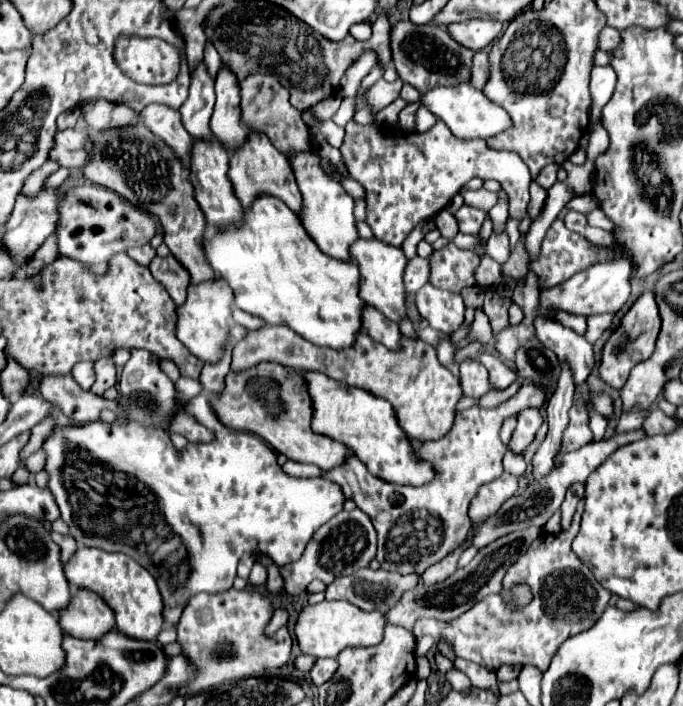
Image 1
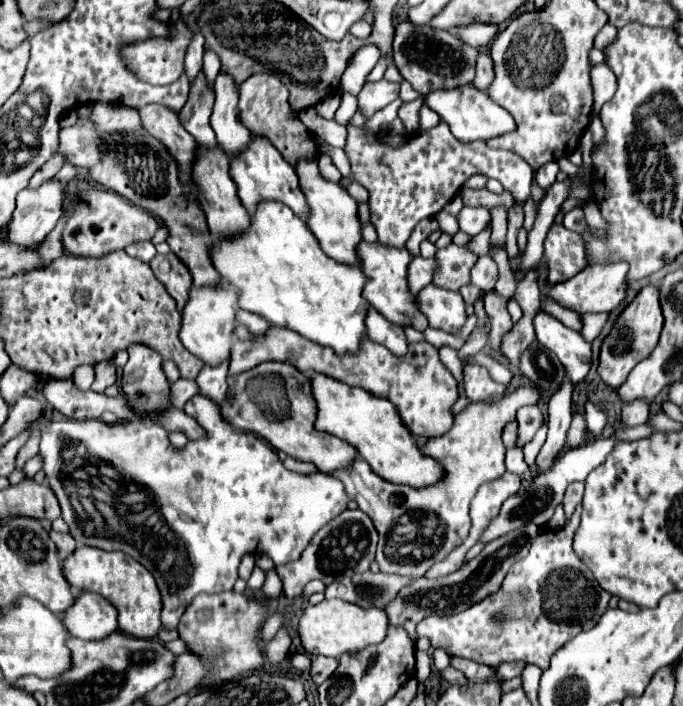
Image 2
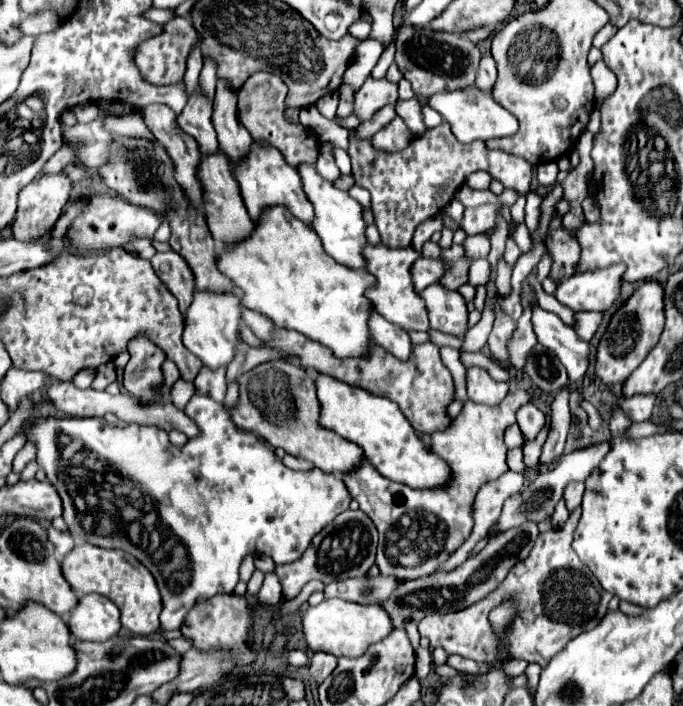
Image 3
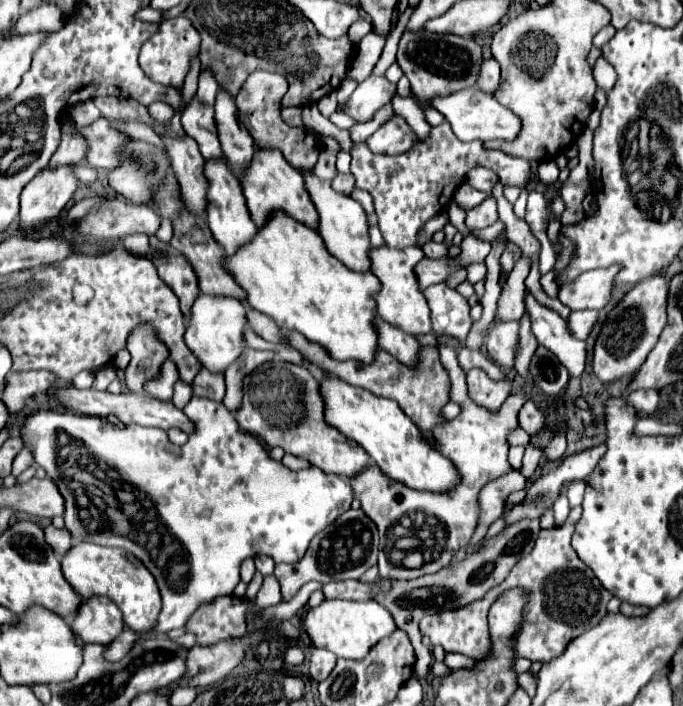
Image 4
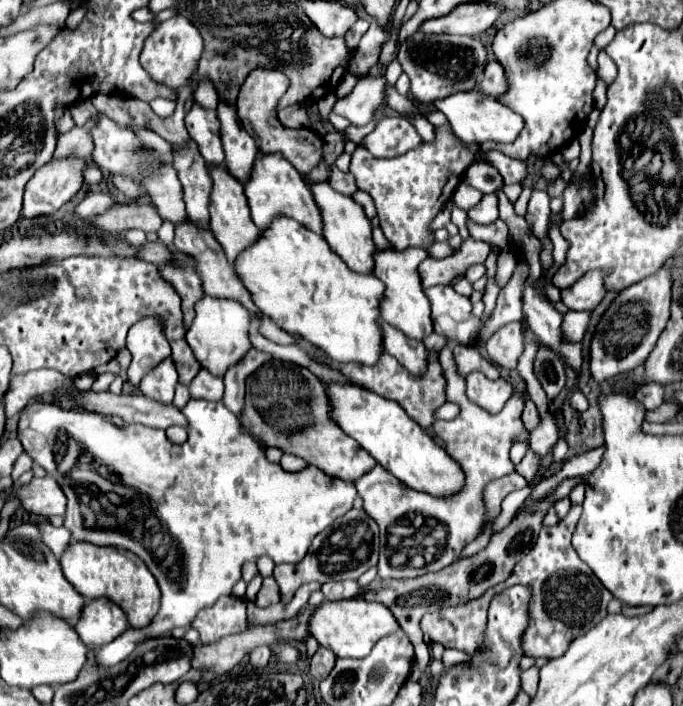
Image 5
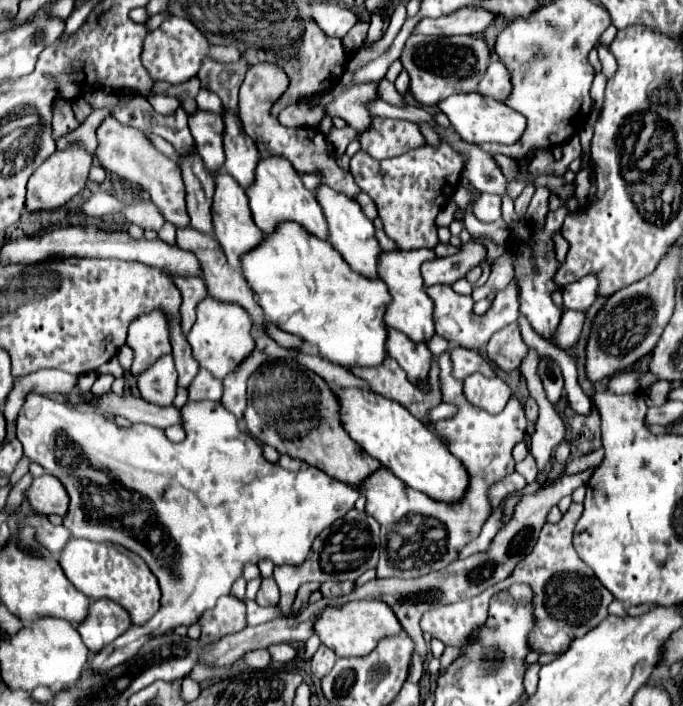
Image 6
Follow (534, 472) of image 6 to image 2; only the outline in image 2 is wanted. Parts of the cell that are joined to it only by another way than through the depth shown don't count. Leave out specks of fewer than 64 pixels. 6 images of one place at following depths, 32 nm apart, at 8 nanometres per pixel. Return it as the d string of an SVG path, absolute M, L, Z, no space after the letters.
M545 422L537 431L532 441L523 447L524 460L529 467L534 467L536 457L544 444L548 432L548 426Z

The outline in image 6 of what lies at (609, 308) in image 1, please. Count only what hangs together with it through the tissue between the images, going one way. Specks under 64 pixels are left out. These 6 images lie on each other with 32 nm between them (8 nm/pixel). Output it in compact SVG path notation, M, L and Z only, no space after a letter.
M584 276L572 284L568 284L562 290L564 296L564 308L568 310L586 310L588 306L592 306L592 302L596 300L596 288L598 288L598 280L596 276Z

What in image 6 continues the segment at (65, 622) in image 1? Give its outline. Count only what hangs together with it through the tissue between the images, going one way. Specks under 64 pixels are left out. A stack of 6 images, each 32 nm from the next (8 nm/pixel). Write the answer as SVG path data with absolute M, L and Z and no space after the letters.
M94 600L88 618L78 626L78 632L90 652L98 652L112 640L122 636L132 626L128 612L112 600Z

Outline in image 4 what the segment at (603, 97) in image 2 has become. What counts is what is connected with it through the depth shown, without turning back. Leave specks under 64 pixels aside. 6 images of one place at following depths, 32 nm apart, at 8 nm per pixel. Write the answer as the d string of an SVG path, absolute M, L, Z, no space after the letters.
M604 56L598 58L596 62L596 68L594 68L594 78L596 78L596 84L608 92L612 88L612 84L616 82L616 70L608 64L608 60L604 60Z

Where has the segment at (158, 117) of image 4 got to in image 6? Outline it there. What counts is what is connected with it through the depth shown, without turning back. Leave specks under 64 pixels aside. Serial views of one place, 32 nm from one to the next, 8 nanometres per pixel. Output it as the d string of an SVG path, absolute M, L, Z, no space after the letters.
M154 94L154 96L150 96L150 100L148 100L152 106L154 106L154 110L158 112L158 114L174 114L176 112L176 108L180 106L180 102L176 100L176 98L170 98L170 96L162 96L162 94Z

